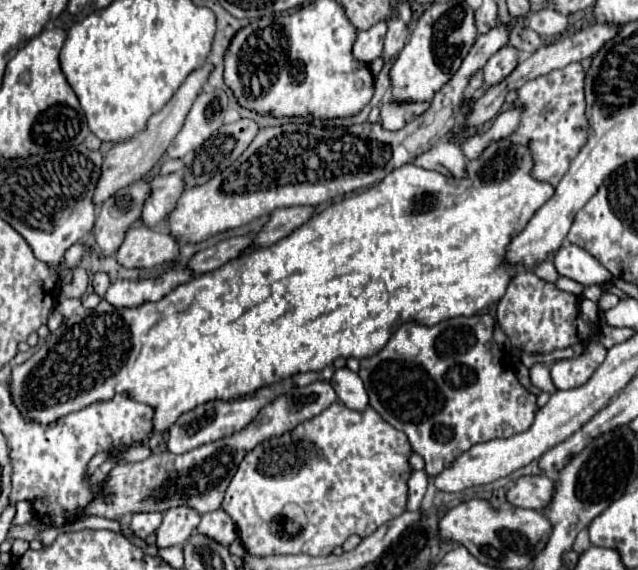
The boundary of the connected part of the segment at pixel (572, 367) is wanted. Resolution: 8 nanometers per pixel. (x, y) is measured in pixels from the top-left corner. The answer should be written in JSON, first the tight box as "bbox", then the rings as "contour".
{"bbox":[552,340,606,390],"contour":[[[590,340],[586,344],[584,354],[572,360],[560,360],[552,366],[554,386],[558,390],[570,390],[586,384],[604,358],[606,358],[606,348],[600,344],[600,340]]]}

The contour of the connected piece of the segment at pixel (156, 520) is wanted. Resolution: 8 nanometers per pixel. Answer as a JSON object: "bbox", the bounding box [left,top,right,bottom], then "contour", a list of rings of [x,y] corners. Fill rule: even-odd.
{"bbox":[130,512,162,538],"contour":[[[150,512],[150,514],[134,514],[132,522],[130,522],[130,528],[138,538],[146,538],[148,534],[158,530],[160,522],[162,522],[162,514],[154,514],[154,512]]]}

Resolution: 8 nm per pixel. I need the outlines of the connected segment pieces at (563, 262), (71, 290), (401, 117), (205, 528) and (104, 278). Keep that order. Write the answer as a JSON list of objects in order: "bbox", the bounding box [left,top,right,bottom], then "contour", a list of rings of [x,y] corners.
[{"bbox":[554,246,612,286],"contour":[[[562,246],[554,256],[554,266],[560,276],[572,278],[584,286],[602,284],[612,280],[612,274],[580,246]]]},{"bbox":[62,268,88,298],"contour":[[[76,268],[72,272],[72,280],[62,286],[64,298],[82,298],[88,292],[88,272],[84,268]]]},{"bbox":[380,102,430,130],"contour":[[[390,102],[386,106],[380,106],[380,120],[386,130],[400,130],[420,114],[424,114],[430,106],[426,102],[408,102],[408,104],[398,104]]]},{"bbox":[198,510,238,546],"contour":[[[224,510],[204,514],[198,524],[198,532],[206,534],[208,538],[214,538],[216,542],[222,542],[224,546],[230,546],[238,538],[236,526]]]},{"bbox":[92,272,110,296],"contour":[[[104,272],[94,274],[94,276],[92,276],[92,286],[94,286],[94,292],[96,292],[98,296],[104,296],[106,290],[108,290],[108,286],[110,286],[108,274],[104,274]]]}]

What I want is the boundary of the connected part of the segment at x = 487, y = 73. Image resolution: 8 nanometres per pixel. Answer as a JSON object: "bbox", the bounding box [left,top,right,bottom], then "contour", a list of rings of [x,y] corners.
{"bbox":[484,46,520,86],"contour":[[[502,46],[494,56],[490,56],[490,60],[484,66],[484,84],[492,86],[502,82],[502,78],[506,78],[514,66],[518,66],[520,60],[520,52],[514,46]]]}

